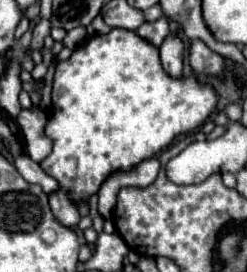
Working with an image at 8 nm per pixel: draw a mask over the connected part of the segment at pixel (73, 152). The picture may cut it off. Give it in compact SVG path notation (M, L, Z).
M112 29L108 35L94 35L72 57L56 65L52 83L52 111L44 127L46 137L52 139L52 153L40 163L46 175L54 177L60 191L66 191L74 205L88 201L98 193L100 185L116 171L130 171L144 159L158 155L190 129L196 129L216 107L216 93L208 85L200 85L196 77L174 79L166 75L160 65L158 49L140 39L134 31Z

